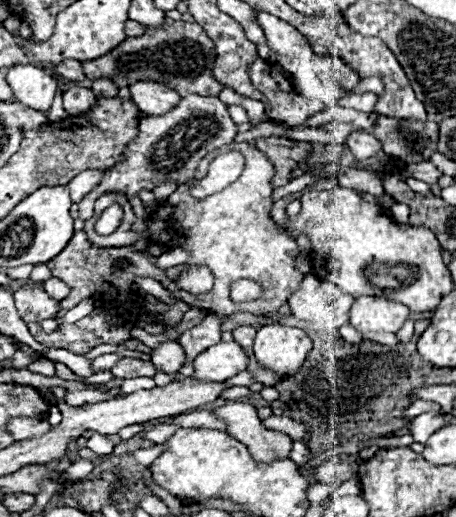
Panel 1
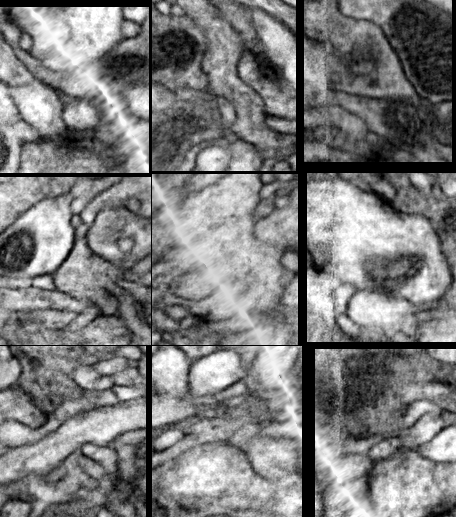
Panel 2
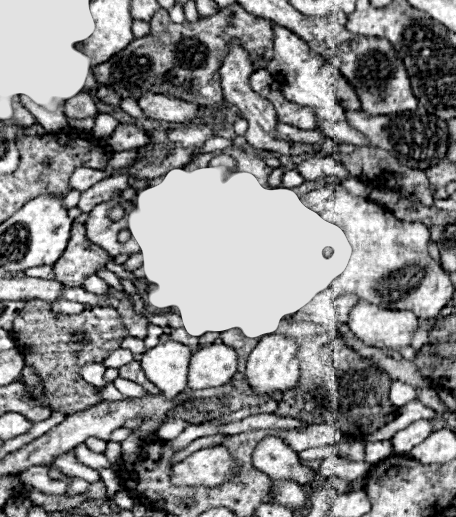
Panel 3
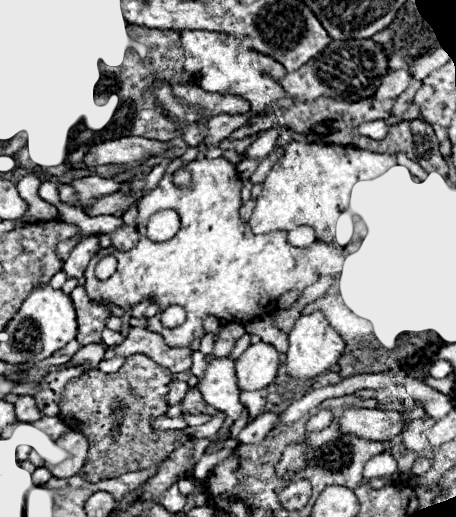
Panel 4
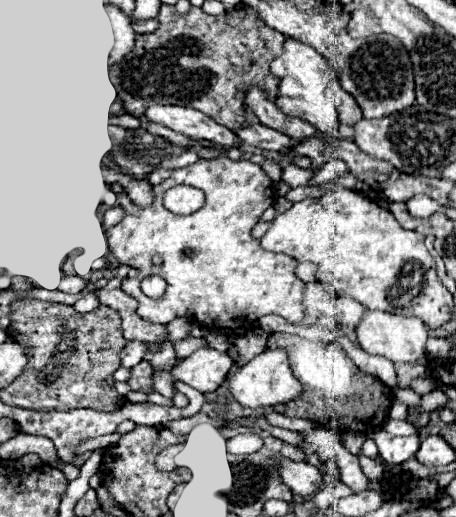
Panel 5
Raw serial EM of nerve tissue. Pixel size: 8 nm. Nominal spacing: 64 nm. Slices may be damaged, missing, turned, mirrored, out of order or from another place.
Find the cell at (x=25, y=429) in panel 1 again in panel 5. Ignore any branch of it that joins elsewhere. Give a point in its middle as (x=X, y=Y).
(x=5, y=429)

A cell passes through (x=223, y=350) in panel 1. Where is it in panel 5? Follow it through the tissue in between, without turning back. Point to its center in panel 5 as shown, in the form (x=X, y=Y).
(x=205, y=371)

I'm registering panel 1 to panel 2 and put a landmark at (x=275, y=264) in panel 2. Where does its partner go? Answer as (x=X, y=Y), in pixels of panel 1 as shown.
(x=285, y=269)

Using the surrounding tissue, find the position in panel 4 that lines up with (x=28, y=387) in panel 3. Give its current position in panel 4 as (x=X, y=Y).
(x=102, y=460)

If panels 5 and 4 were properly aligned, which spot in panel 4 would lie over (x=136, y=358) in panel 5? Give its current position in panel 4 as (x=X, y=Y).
(x=187, y=388)

